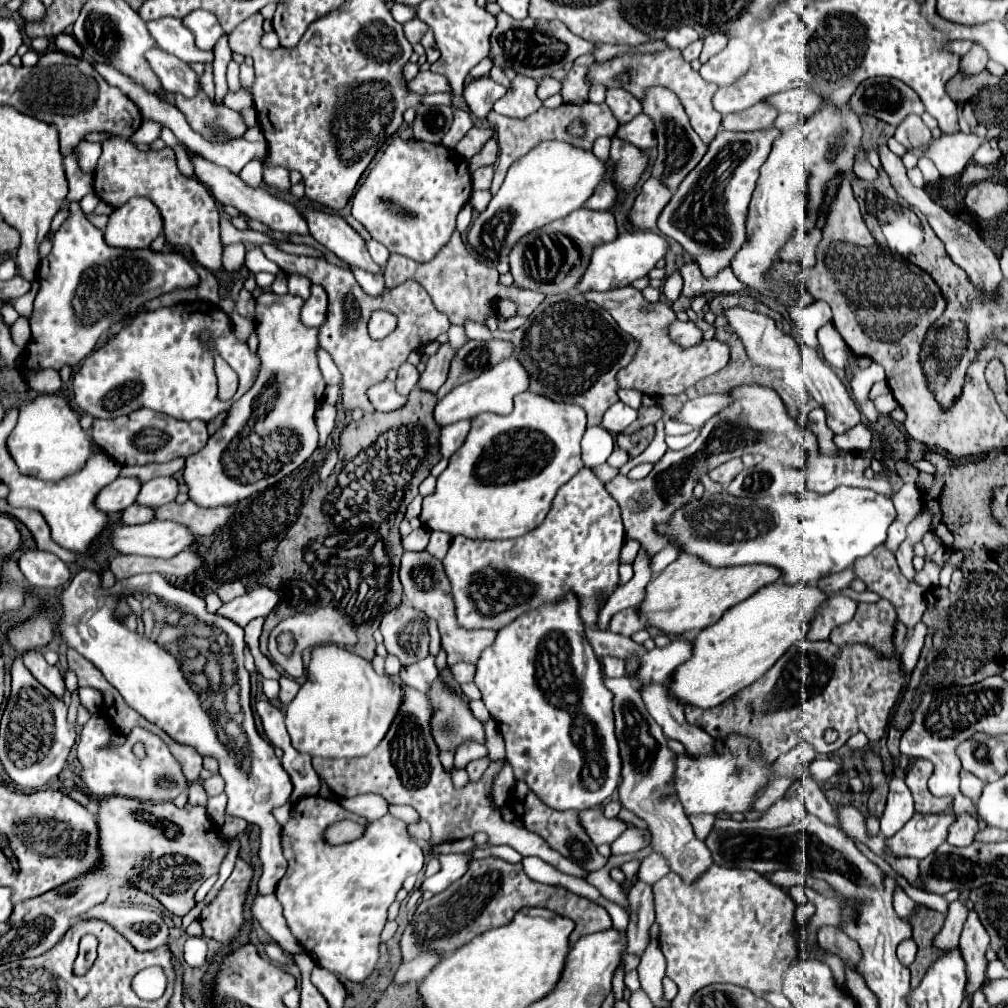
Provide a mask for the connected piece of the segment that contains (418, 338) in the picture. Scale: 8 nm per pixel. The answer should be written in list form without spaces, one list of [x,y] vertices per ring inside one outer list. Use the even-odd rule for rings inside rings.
[[[267,243],[261,245],[261,251],[267,255],[267,259],[277,263],[285,273],[301,273],[309,277],[311,283],[321,285],[327,291],[329,313],[327,313],[325,325],[319,327],[319,345],[333,357],[335,365],[343,375],[341,391],[343,391],[345,409],[361,407],[365,413],[373,411],[369,399],[365,397],[365,391],[371,385],[383,381],[391,369],[399,369],[399,365],[405,363],[411,351],[421,349],[429,341],[435,341],[451,325],[447,317],[435,309],[427,291],[415,281],[405,281],[395,289],[385,289],[379,297],[371,297],[357,285],[351,271],[341,269],[339,265],[333,265],[325,259],[289,255]],[[377,309],[385,309],[397,317],[397,329],[381,341],[373,341],[367,333],[367,321],[371,313]]]

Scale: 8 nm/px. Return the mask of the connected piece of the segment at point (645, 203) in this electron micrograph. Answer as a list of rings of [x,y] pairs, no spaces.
[[[649,177],[643,187],[641,193],[637,195],[627,219],[635,229],[655,229],[655,221],[659,217],[659,213],[665,209],[665,205],[671,201],[673,193],[661,185],[657,179]]]

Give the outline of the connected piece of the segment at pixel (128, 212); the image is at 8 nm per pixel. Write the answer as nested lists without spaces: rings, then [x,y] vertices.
[[[135,197],[109,215],[103,235],[111,247],[149,249],[161,231],[163,221],[159,209],[145,197]]]

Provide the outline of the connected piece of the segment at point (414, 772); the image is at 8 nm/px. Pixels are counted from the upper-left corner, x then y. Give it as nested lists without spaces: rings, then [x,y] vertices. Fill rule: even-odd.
[[[393,677],[391,681],[395,681],[395,685],[403,689],[403,705],[399,707],[391,729],[377,745],[377,749],[357,759],[313,759],[317,775],[327,781],[329,789],[337,797],[357,797],[363,793],[375,793],[381,795],[387,803],[411,805],[419,813],[419,817],[423,817],[431,825],[431,845],[473,839],[475,833],[487,833],[491,845],[509,845],[517,849],[523,857],[535,855],[567,875],[585,877],[587,873],[581,867],[573,865],[573,861],[567,861],[563,855],[553,851],[547,841],[543,841],[543,837],[533,835],[531,831],[513,831],[513,825],[507,825],[501,819],[501,811],[493,803],[493,783],[499,771],[503,769],[501,761],[493,761],[481,779],[469,781],[461,789],[453,787],[449,773],[439,761],[439,747],[431,737],[429,725],[433,709],[427,697],[417,689],[407,687],[401,677]]]

